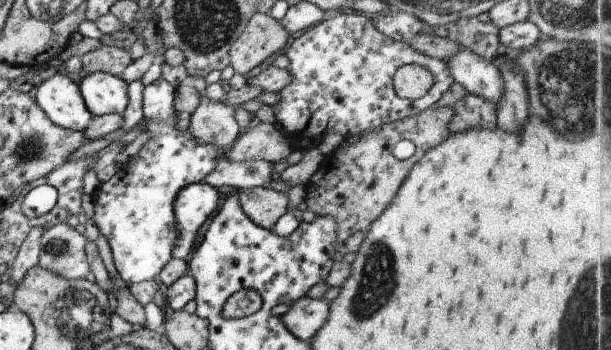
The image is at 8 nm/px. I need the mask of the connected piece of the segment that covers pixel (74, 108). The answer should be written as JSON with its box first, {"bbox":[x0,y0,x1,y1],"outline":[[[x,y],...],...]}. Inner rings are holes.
{"bbox":[34,74,91,132],"outline":[[[61,74],[51,76],[37,88],[34,102],[49,122],[73,132],[87,128],[91,114],[84,106],[78,85]]]}

